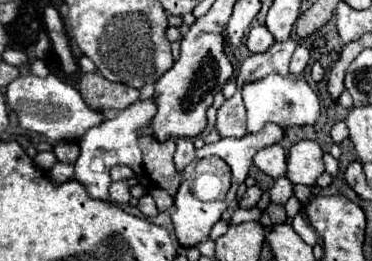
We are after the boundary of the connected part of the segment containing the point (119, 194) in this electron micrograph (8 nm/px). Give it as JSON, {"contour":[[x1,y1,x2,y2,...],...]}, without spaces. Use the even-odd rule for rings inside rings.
{"contour":[[125,179,123,181,113,181,111,187,109,187,109,199,113,203,129,203,129,199,131,199,129,183]]}

